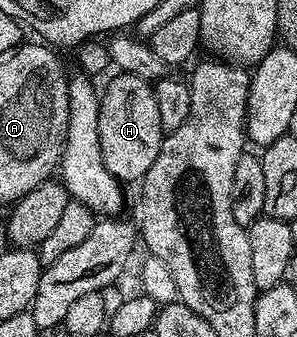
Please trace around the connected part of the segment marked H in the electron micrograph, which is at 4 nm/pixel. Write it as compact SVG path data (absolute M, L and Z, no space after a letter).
M121 72L103 88L100 98L99 144L107 170L122 182L144 180L159 154L163 139L153 84L130 72Z

